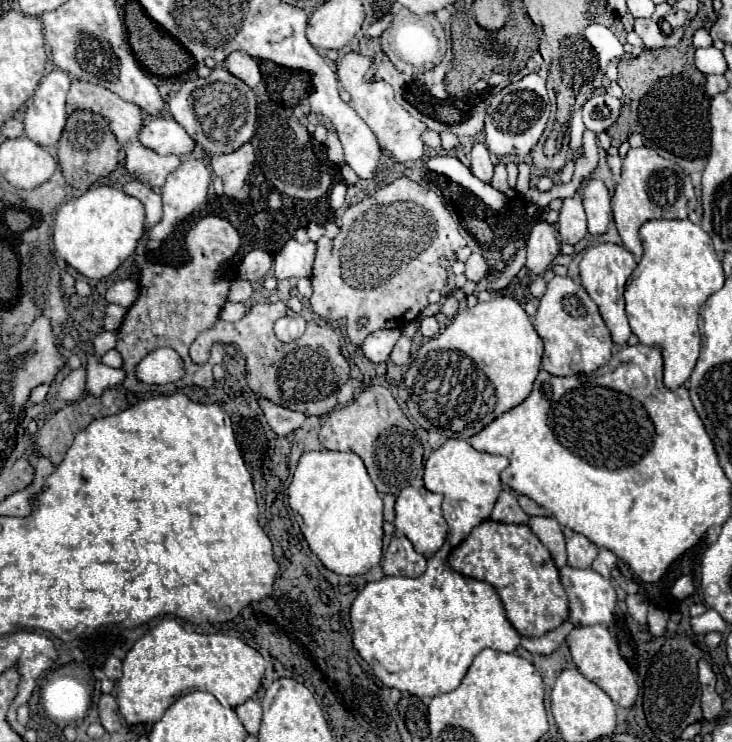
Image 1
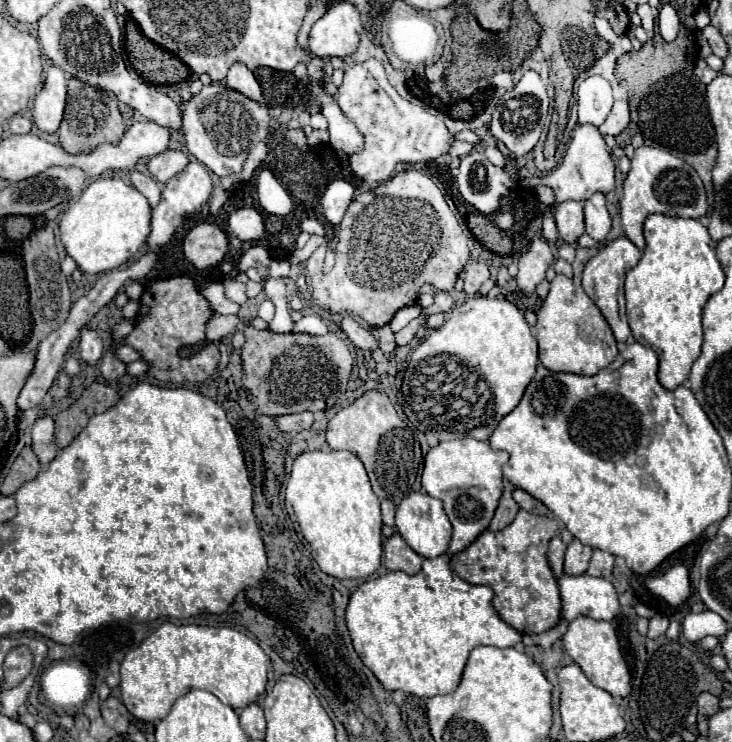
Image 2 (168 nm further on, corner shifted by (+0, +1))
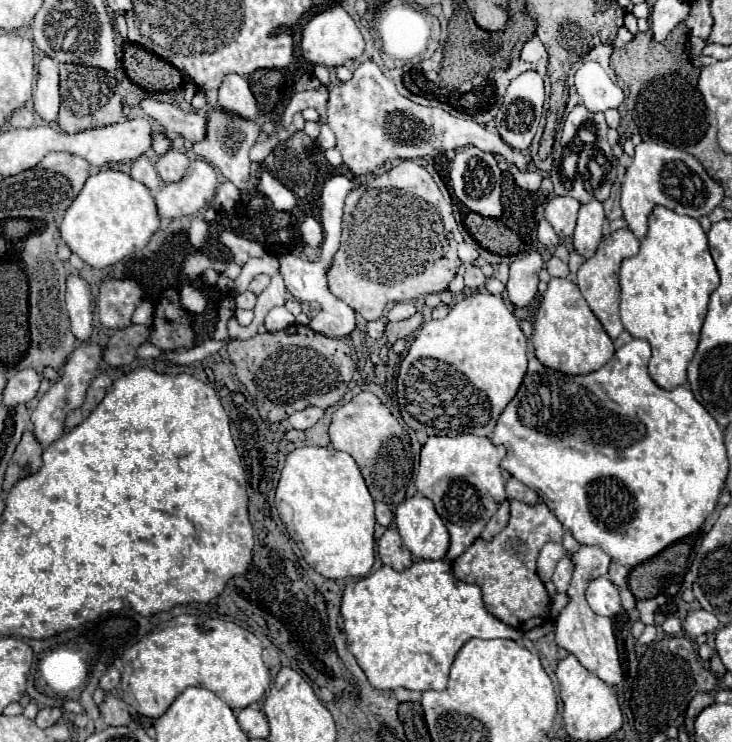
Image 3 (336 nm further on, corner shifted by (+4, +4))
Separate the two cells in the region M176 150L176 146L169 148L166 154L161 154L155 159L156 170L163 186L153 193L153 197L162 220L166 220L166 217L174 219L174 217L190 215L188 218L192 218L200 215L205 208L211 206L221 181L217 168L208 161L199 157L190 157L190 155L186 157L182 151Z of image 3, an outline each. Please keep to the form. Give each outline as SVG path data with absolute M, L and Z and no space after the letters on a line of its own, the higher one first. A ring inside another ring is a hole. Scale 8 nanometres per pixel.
M177 147L169 148L166 154L161 154L155 159L156 170L163 184L176 183L184 177L187 167L190 166L192 157L186 157Z
M192 157L184 177L176 183L163 184L153 193L162 220L200 215L215 199L221 181L217 168L205 159Z

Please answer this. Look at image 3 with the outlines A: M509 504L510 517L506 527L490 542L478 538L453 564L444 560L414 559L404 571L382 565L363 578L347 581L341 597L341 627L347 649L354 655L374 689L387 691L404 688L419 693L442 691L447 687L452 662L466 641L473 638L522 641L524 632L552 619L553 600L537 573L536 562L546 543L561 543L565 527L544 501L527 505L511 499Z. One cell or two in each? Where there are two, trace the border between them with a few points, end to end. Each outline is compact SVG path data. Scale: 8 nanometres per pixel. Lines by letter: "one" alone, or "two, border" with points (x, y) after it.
A: two, border (453, 564), (451, 568), (458, 579), (479, 588), (483, 606), (488, 611), (523, 633)

